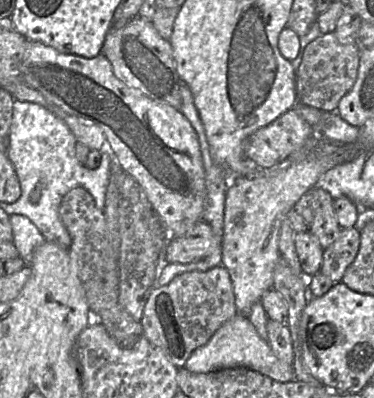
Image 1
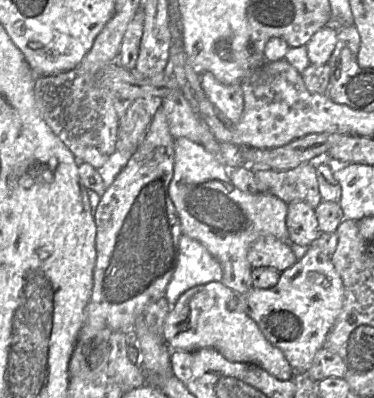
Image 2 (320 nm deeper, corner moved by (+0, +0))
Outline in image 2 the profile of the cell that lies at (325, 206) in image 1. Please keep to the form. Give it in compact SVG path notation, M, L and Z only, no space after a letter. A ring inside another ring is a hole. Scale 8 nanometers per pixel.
M311 162L290 170L267 169L253 173L259 192L275 195L286 204L304 201L315 209L322 201L316 166Z

